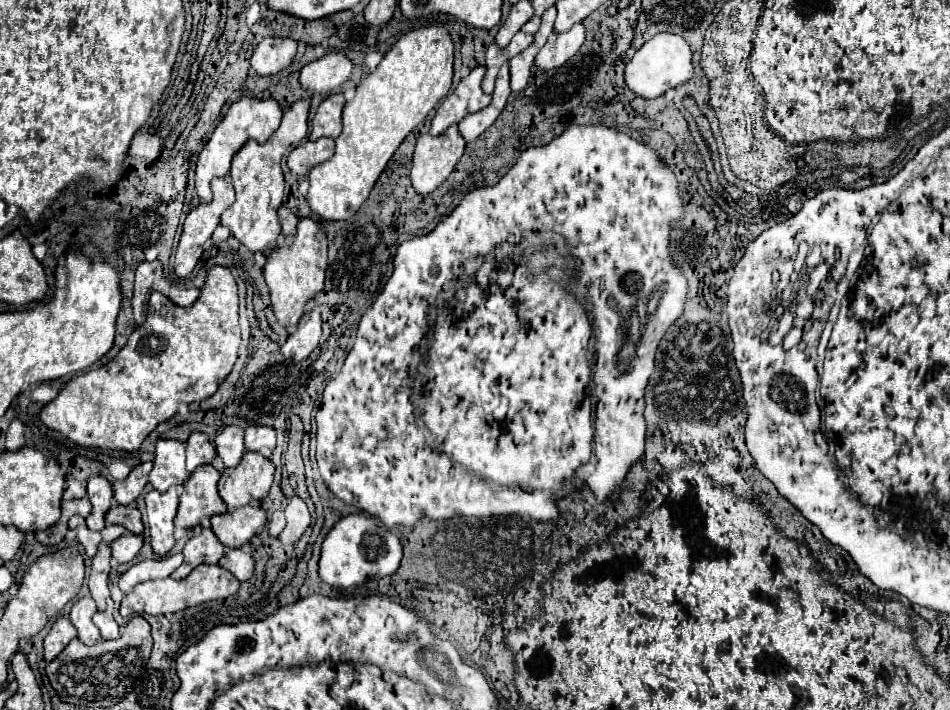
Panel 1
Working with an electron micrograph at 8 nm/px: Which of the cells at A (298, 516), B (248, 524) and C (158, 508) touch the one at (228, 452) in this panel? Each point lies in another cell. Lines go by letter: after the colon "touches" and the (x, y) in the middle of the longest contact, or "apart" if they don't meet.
A: apart
B: apart
C: apart

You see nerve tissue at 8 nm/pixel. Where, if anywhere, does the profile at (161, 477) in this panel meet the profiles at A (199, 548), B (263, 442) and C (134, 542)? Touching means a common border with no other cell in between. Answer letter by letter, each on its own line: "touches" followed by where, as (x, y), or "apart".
A: apart
B: apart
C: apart

